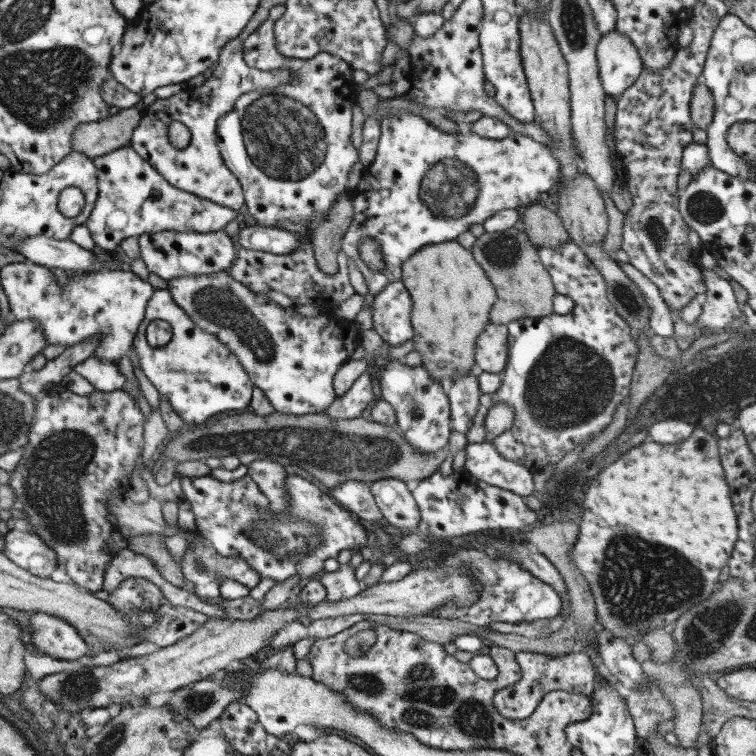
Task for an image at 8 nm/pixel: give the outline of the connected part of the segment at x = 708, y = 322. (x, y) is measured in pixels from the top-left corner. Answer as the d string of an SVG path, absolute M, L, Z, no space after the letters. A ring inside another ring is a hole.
M705 274L705 300L699 314L699 324L703 328L713 328L715 332L725 330L733 320L743 318L741 304L737 304L727 280L715 274Z

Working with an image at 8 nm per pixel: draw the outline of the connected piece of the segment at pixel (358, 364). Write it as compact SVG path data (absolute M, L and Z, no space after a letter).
M365 330L361 332L359 346L365 350L363 360L349 360L333 376L333 390L337 396L343 396L353 386L353 382L359 378L359 374L367 370L369 360L377 358L377 350L383 346L383 338L375 330Z

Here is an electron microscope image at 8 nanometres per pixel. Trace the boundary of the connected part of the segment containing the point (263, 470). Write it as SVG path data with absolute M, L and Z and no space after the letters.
M255 460L247 464L247 474L253 478L253 482L261 488L261 492L269 498L271 510L275 510L275 516L283 514L285 510L285 500L283 500L283 466L281 464L267 464L261 460Z

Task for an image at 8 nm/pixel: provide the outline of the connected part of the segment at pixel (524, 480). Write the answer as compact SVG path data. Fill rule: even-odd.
M505 404L493 406L493 408L487 412L487 416L485 416L485 430L487 430L485 442L467 442L467 446L463 448L463 450L465 450L463 470L465 470L469 476L473 476L475 480L481 480L481 482L491 484L491 486L499 486L499 488L503 488L503 490L509 490L509 492L513 492L513 494L523 496L523 498L529 500L531 494L535 492L535 488L533 488L533 472L529 472L529 470L527 470L525 466L521 466L521 464L513 464L513 462L509 462L509 460L503 460L503 458L497 454L495 446L491 444L491 440L493 440L495 436L499 436L501 432L505 432L507 428L511 428L511 422L513 422L513 410L511 410L509 406L505 406Z

